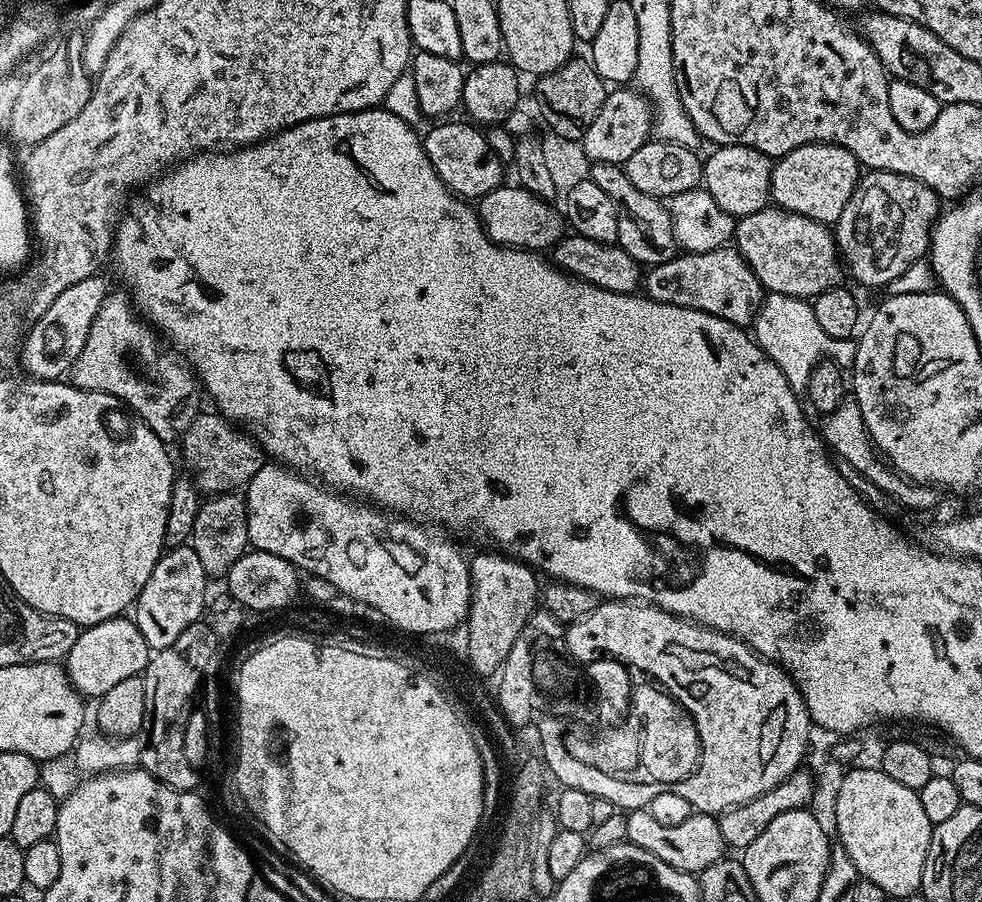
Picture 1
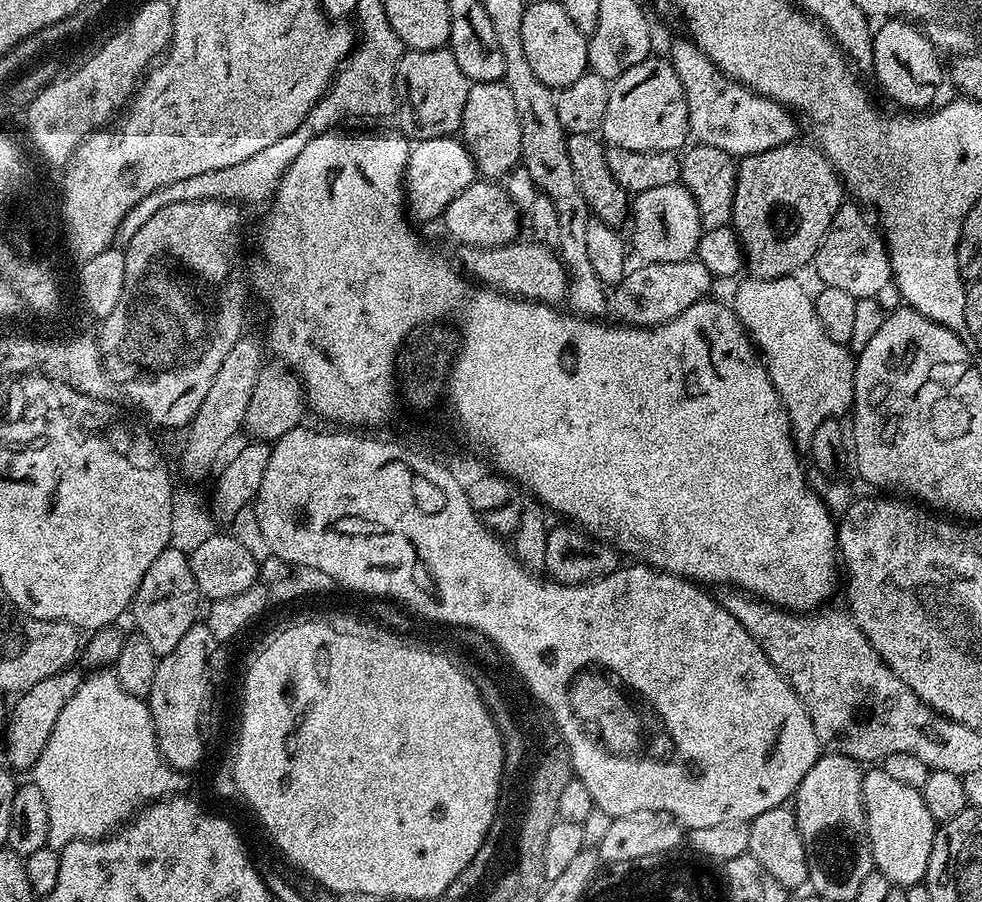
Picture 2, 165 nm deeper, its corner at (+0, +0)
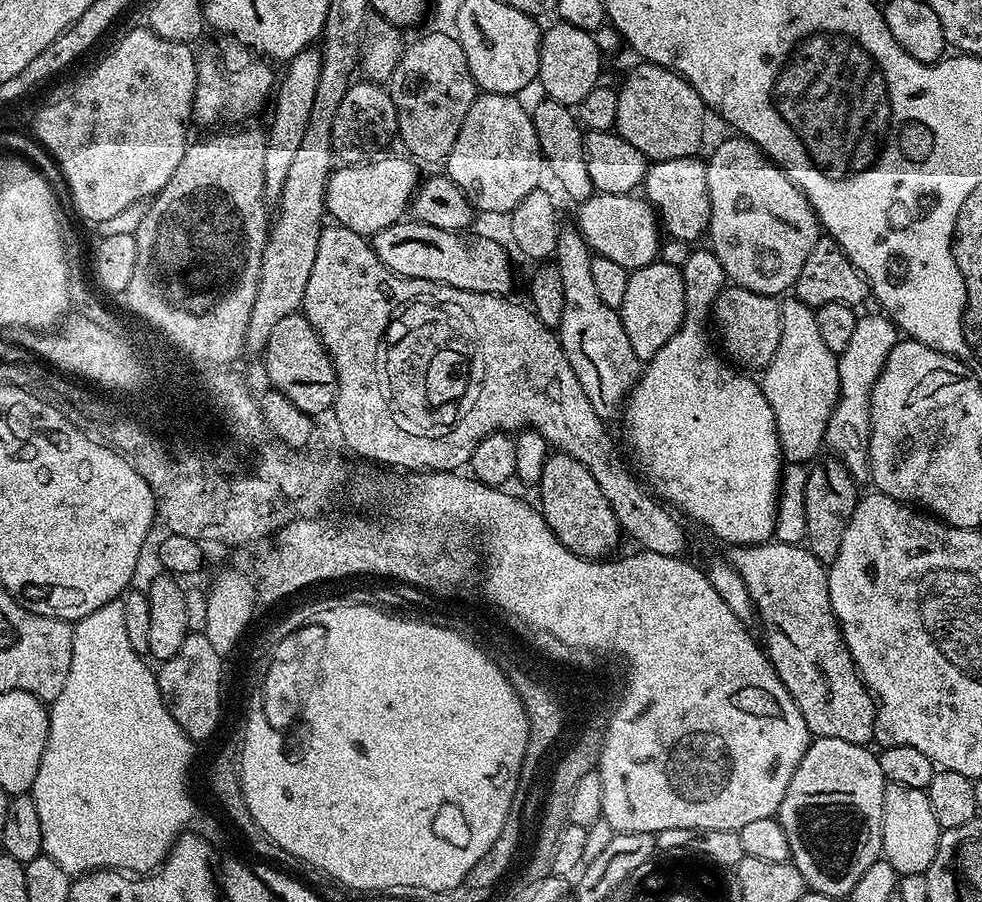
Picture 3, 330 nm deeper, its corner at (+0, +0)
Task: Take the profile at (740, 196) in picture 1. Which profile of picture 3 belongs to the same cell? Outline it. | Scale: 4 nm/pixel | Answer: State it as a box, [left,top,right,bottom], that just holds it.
[642,156,710,242]

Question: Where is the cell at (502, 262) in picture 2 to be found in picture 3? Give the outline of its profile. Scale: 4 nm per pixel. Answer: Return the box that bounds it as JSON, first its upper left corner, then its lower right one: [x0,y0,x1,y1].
[370,222,512,296]

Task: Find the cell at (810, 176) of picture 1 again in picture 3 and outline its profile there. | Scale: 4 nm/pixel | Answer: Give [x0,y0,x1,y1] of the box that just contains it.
[706,134,821,298]

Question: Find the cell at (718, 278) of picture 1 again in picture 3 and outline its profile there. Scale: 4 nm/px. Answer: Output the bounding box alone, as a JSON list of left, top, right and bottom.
[618,262,684,362]

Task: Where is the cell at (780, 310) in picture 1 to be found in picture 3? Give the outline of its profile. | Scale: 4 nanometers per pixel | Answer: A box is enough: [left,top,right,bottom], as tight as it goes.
[762,298,840,465]

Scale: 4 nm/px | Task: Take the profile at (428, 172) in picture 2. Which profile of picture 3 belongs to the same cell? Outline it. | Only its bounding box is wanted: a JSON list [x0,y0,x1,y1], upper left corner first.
[324,155,422,238]

